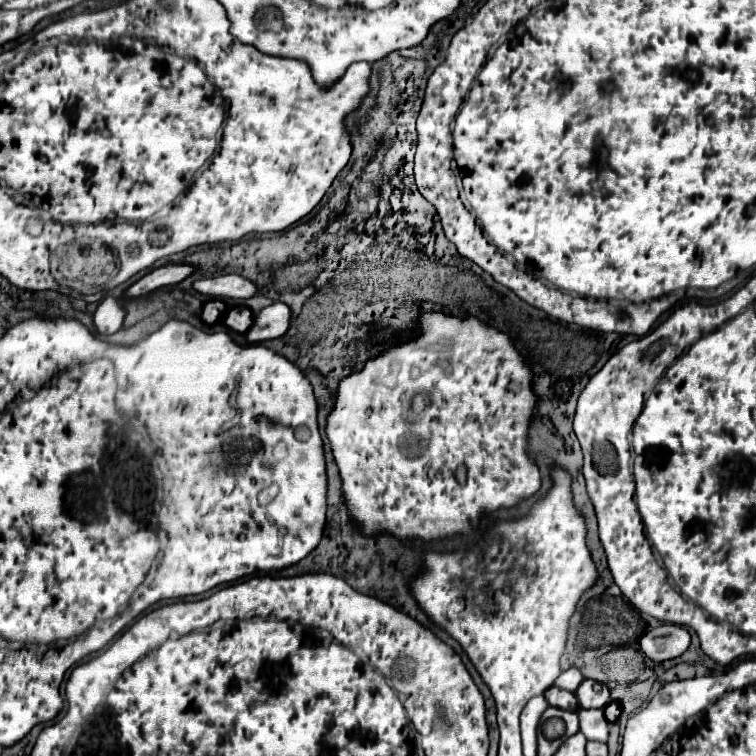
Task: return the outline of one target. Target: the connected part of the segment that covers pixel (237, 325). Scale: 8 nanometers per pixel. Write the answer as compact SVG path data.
M232 306L224 316L224 324L242 334L250 330L252 322L254 322L254 312L246 306Z

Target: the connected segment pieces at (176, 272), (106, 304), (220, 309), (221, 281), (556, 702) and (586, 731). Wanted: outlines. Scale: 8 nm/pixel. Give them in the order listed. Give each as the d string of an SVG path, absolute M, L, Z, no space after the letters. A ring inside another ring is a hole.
M166 264L160 268L150 270L146 276L142 276L136 284L132 284L126 292L126 296L146 296L154 290L160 290L164 286L180 284L184 278L188 278L196 268L192 264Z
M108 296L100 302L98 310L94 312L94 326L100 334L114 334L122 328L124 316L126 316L126 310L124 310L122 302Z
M210 300L210 302L206 302L204 310L202 310L202 320L206 324L214 324L214 322L218 322L224 316L226 308L228 308L228 304L222 302L222 300Z
M226 274L226 276L198 280L194 282L194 290L200 294L216 298L234 298L234 300L246 300L258 294L258 288L240 274Z
M552 686L550 690L546 690L546 700L550 702L550 706L556 706L556 708L564 708L564 710L572 710L576 712L580 708L576 696L572 692L566 692L566 690L560 690L556 686Z
M578 710L580 732L588 740L606 742L608 740L608 722L604 718L604 710Z

